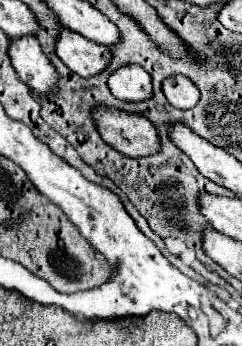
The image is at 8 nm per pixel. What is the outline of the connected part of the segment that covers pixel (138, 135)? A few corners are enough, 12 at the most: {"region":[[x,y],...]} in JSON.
{"region":[[98,108],[104,142],[124,156],[160,150],[158,130],[144,116]]}

